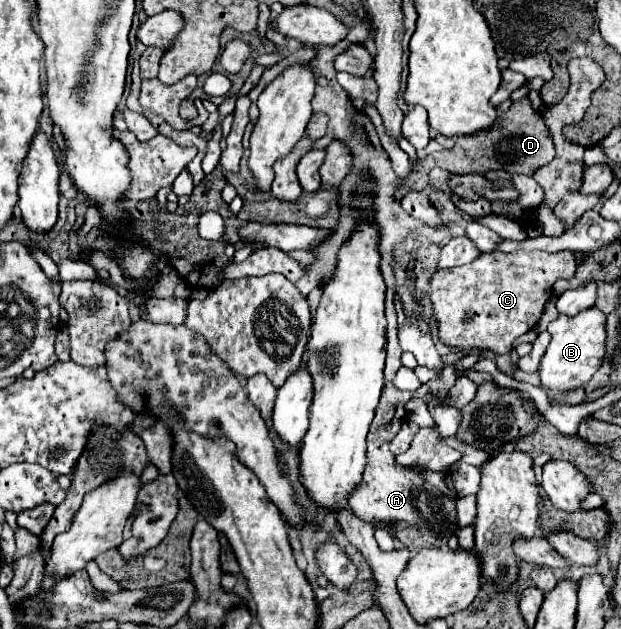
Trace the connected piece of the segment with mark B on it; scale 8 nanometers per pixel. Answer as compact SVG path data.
M587 308L577 316L559 314L547 328L551 334L551 344L541 360L539 376L547 390L567 392L579 388L591 380L591 376L599 370L605 358L605 314L599 308Z

